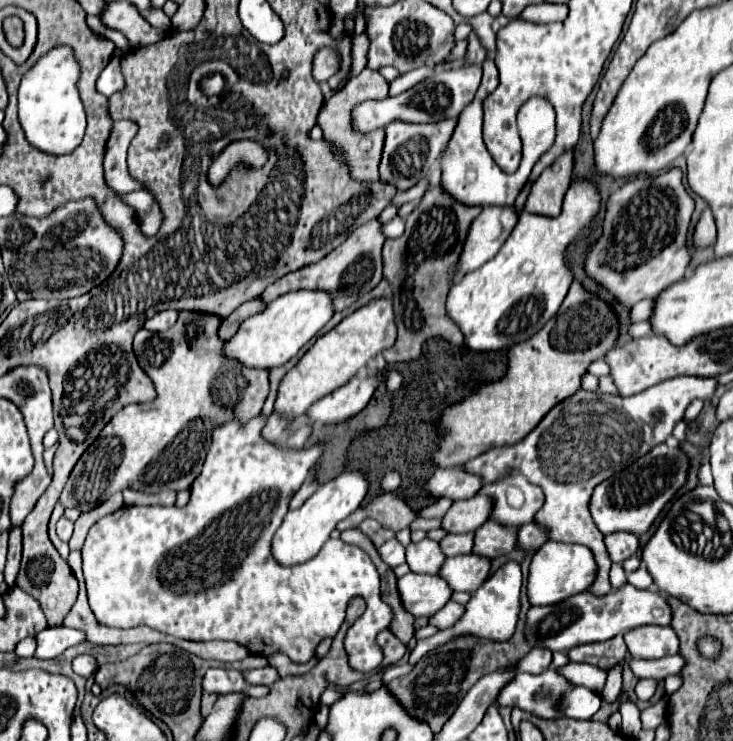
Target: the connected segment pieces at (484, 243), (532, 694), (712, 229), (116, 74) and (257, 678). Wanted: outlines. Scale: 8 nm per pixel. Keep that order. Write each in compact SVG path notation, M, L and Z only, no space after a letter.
M484 206L480 216L472 220L470 230L466 234L460 258L454 266L454 280L464 278L468 272L480 268L484 262L496 256L504 238L512 232L516 224L514 208L498 208L498 206Z
M550 666L544 674L516 674L498 694L496 706L518 706L528 712L536 712L540 718L558 718L554 712L556 702L570 690L570 682L556 674Z
M704 208L704 212L700 214L700 220L694 228L692 244L694 244L694 248L708 248L714 244L714 240L716 240L716 224L714 224L712 212L708 208Z
M112 58L108 62L108 66L100 72L100 76L96 80L96 90L104 96L112 96L114 92L122 90L122 86L124 86L124 80L120 74L120 60Z
M266 666L266 668L258 668L258 670L246 670L244 680L248 684L274 684L278 680L278 674L272 666Z

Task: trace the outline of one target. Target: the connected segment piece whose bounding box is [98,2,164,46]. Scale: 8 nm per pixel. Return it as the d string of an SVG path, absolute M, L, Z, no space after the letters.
M106 2L98 18L106 28L122 32L130 46L152 44L158 42L158 38L164 38L164 32L150 26L132 2Z

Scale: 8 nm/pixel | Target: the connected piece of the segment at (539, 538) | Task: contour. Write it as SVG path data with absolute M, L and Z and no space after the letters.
M530 522L530 524L526 524L526 526L522 526L522 528L518 530L518 548L522 548L524 552L538 550L544 542L546 542L544 532L542 532L540 526L534 524L534 522Z

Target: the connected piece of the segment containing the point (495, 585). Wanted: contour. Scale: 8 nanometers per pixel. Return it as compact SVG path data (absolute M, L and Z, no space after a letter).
M508 560L502 568L498 568L470 598L466 604L464 616L456 624L443 631L438 631L432 637L419 640L416 647L410 652L409 663L414 665L422 656L429 654L438 646L445 644L455 635L463 633L476 634L482 638L492 638L492 640L508 640L514 634L518 612L520 612L520 588L522 588L522 570L520 562Z

